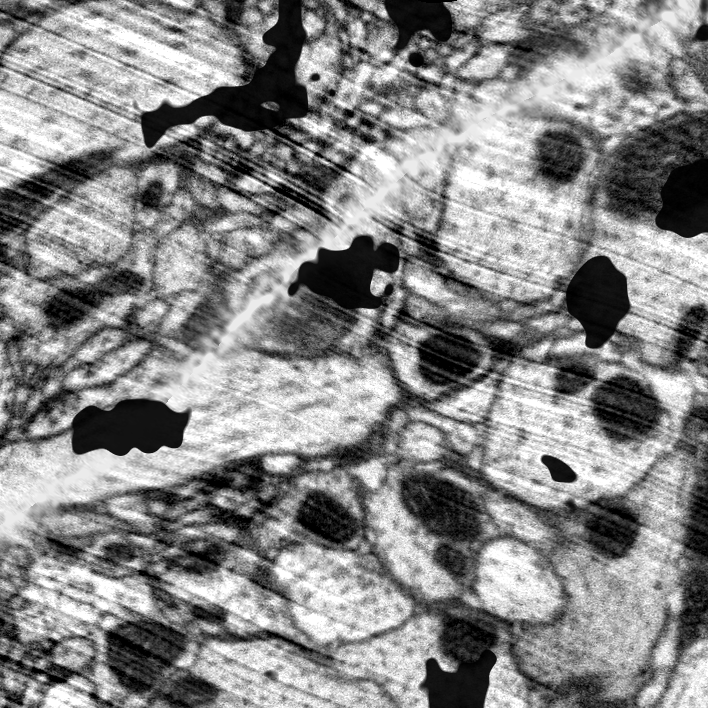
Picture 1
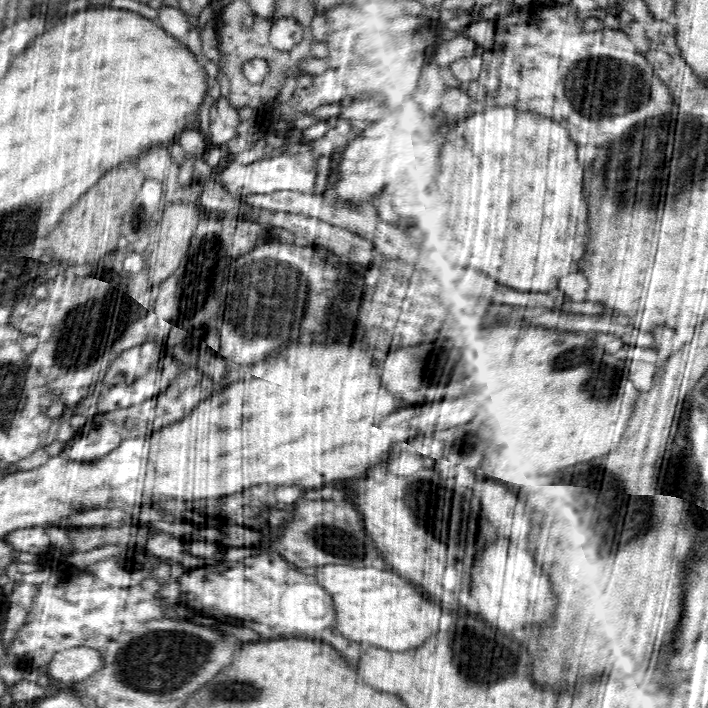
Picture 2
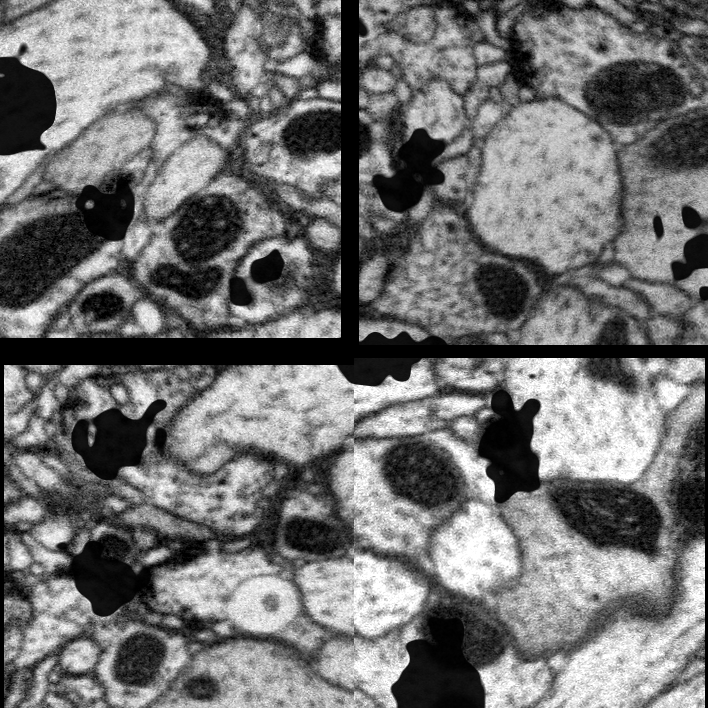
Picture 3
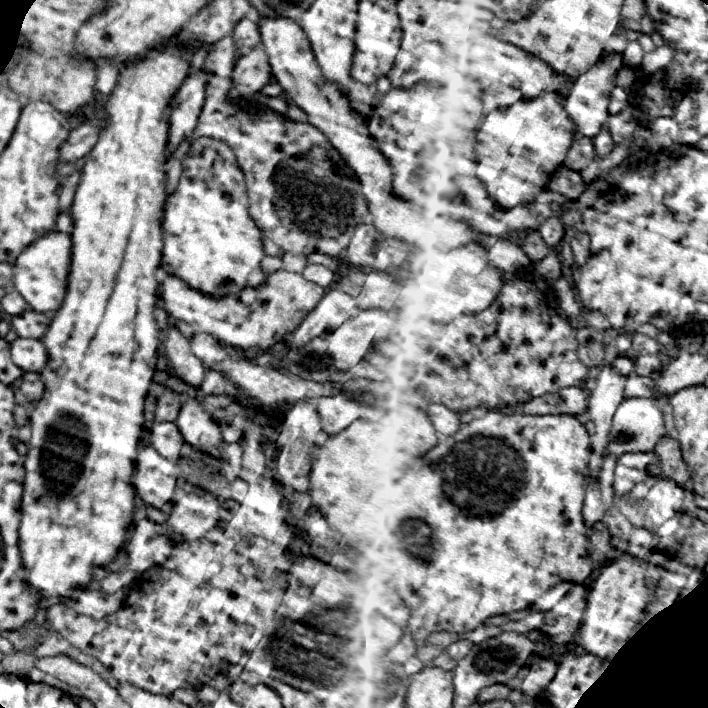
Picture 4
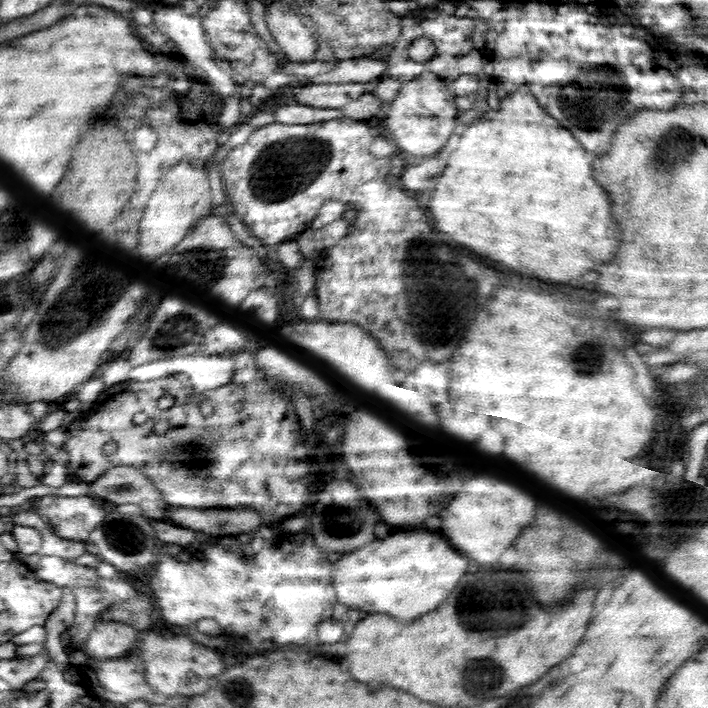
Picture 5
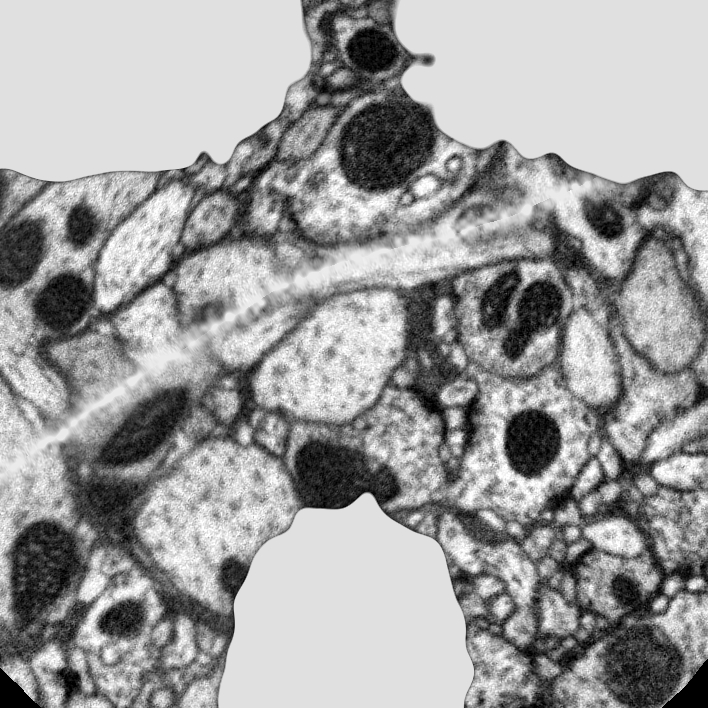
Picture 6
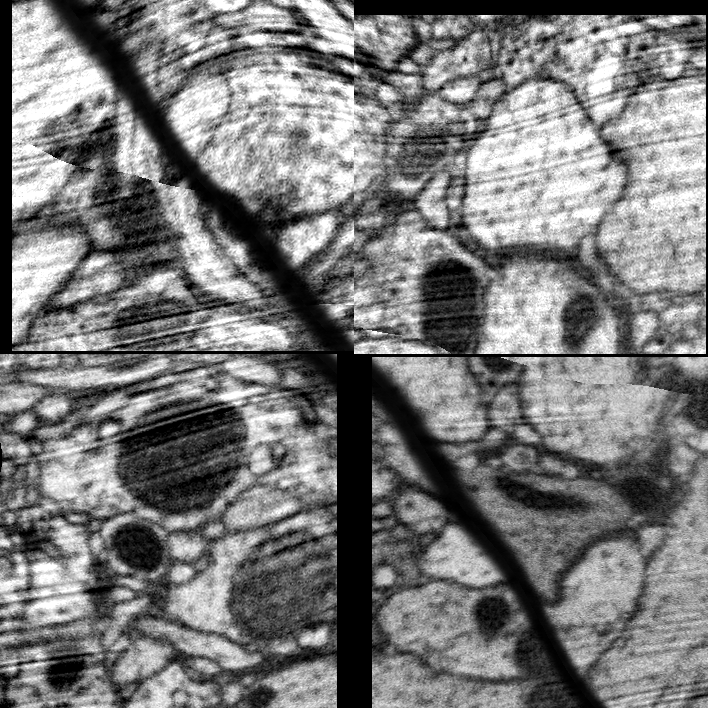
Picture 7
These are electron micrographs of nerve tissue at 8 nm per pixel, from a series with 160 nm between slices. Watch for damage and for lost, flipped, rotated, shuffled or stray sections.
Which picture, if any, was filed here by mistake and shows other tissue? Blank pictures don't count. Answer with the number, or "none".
4

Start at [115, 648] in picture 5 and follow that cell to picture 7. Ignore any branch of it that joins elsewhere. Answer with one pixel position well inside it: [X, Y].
[147, 657]

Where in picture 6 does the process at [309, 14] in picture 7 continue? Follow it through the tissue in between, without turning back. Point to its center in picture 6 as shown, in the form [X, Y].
[623, 537]

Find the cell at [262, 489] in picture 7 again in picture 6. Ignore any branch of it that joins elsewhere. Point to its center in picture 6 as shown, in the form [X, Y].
[301, 138]

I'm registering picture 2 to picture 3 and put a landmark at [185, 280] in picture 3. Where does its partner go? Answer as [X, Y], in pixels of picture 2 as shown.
[190, 319]

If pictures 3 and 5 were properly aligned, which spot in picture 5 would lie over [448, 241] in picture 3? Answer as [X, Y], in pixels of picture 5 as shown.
[388, 237]

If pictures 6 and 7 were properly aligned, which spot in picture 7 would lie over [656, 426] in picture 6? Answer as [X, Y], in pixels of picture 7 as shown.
[189, 43]

